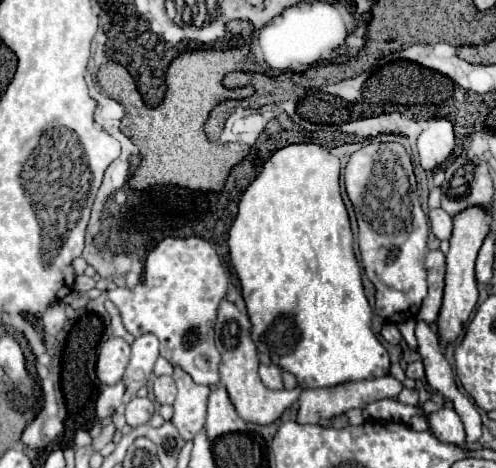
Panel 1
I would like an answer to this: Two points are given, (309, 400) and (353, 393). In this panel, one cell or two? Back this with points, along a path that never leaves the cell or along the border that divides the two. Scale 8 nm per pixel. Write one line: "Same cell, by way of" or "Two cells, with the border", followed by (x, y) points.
Same cell, by way of (331, 397)

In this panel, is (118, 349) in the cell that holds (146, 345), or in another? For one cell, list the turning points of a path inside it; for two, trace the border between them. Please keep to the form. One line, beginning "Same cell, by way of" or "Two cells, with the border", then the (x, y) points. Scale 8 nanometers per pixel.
Two cells, with the border (122, 381), (130, 360), (130, 345)

